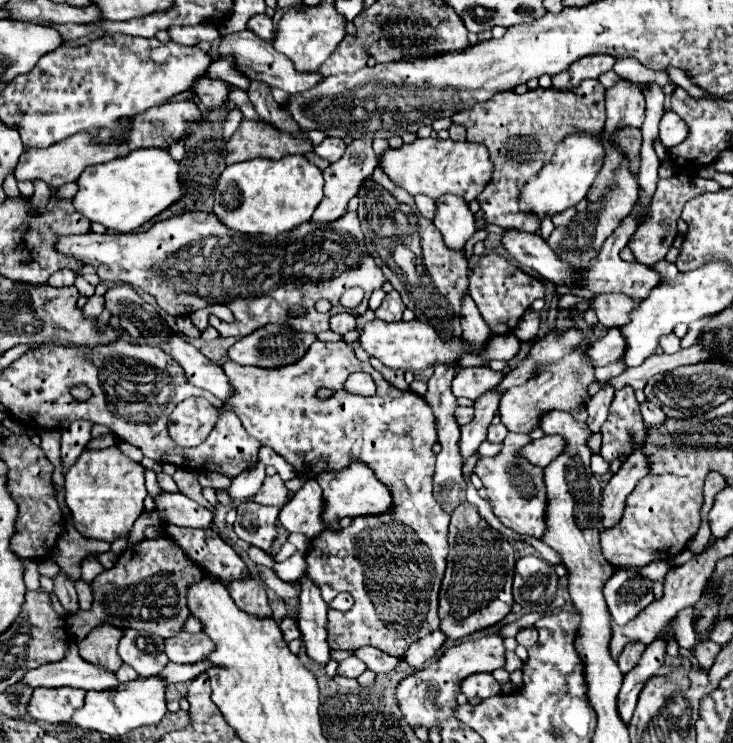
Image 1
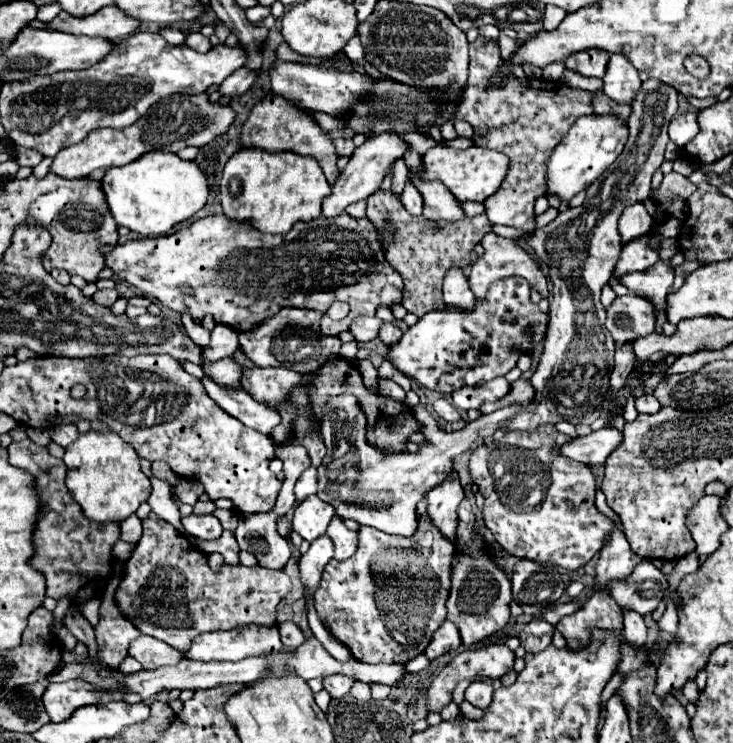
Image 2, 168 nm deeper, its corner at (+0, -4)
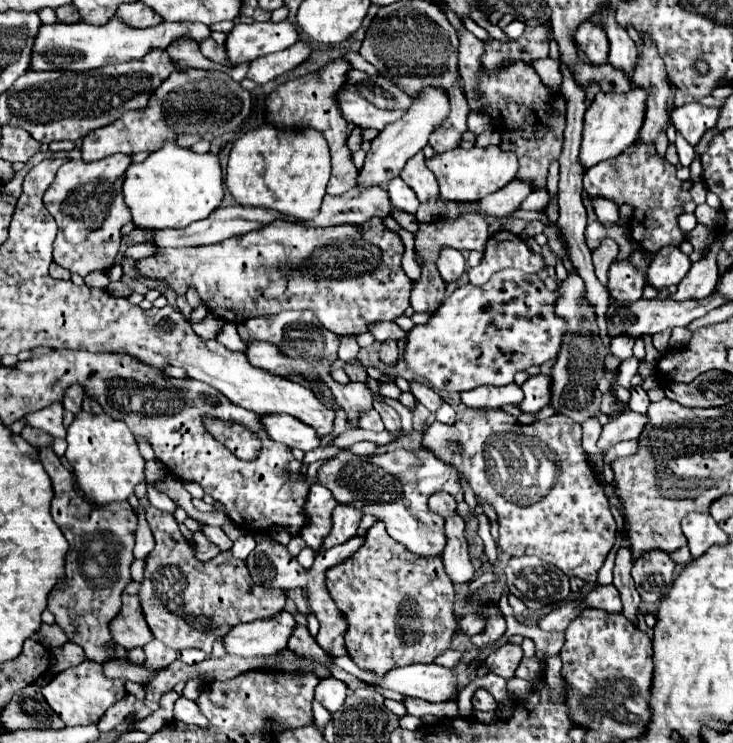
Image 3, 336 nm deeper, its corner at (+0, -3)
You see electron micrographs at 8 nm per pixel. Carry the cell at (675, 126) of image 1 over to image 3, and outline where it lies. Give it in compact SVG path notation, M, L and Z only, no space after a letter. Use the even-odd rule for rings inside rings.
M691 101L671 113L671 123L687 143L695 145L707 129L715 127L717 115L717 107L705 107L697 101Z

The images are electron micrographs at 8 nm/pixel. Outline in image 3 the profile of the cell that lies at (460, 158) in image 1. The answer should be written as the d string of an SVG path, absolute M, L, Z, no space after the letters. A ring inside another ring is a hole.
M489 145L485 149L455 147L445 153L435 153L433 157L429 157L425 161L441 185L441 197L449 199L449 201L485 199L487 195L499 191L503 185L511 183L517 175L517 157L507 151L501 151L499 147L493 147L493 145Z

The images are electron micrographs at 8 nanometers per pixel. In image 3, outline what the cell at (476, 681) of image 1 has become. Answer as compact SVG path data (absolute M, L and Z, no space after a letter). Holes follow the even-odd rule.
M477 689L471 701L473 701L473 709L477 711L497 711L497 703L487 689Z

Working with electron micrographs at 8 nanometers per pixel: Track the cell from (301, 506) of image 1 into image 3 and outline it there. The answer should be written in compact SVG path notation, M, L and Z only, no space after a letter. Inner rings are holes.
M313 483L309 487L309 495L303 505L307 523L303 525L303 531L299 531L299 533L301 533L303 541L309 547L313 547L315 551L323 543L323 537L331 531L331 511L335 505L337 505L337 501L333 499L329 489L325 489L317 483Z

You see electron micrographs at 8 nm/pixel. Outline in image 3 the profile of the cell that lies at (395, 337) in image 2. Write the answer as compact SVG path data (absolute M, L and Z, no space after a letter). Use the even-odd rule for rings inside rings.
M389 339L387 343L381 343L381 359L387 365L393 365L397 361L397 355L399 355L399 347L397 347L395 339Z

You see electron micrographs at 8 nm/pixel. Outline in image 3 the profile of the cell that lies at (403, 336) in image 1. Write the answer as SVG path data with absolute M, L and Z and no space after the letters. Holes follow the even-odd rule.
M515 269L497 271L483 287L461 285L441 303L429 323L415 325L409 331L403 359L407 367L423 377L435 391L461 393L479 385L507 385L517 371L525 371L531 365L541 365L547 359L557 357L565 323L555 317L555 297L555 291L547 291L537 275L525 275Z

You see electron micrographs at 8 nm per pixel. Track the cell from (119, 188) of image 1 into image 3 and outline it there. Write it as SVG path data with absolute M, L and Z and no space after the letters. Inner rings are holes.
M175 143L163 145L151 153L145 161L133 163L125 171L123 179L125 205L131 211L133 223L139 229L181 229L207 217L221 205L223 181L219 159L211 153L197 155L191 149L183 149Z

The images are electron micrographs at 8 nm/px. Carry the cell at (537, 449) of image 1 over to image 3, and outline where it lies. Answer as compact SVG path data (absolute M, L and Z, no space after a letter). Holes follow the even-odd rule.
M623 411L619 415L615 415L607 425L603 425L603 433L597 441L597 447L601 451L607 451L611 445L617 445L621 441L629 441L629 439L637 439L643 425L647 423L645 415L633 413L633 411Z

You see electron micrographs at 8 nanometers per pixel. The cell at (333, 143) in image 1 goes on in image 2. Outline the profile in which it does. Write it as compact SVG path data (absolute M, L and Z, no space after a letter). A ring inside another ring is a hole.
M339 138L339 140L335 140L335 148L337 148L339 156L351 156L355 150L355 144L351 138Z

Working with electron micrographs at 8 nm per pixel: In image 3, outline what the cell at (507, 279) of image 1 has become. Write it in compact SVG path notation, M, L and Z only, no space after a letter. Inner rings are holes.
M501 229L489 237L481 263L469 269L469 283L485 285L493 273L507 267L521 269L523 273L533 275L545 269L545 261L539 253L531 251L521 237Z

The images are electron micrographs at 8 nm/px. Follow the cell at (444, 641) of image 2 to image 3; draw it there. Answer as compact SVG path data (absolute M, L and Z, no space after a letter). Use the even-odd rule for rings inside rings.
M471 611L469 615L465 615L465 617L459 619L459 629L467 637L473 637L475 633L483 631L483 627L485 627L485 619L477 611Z

